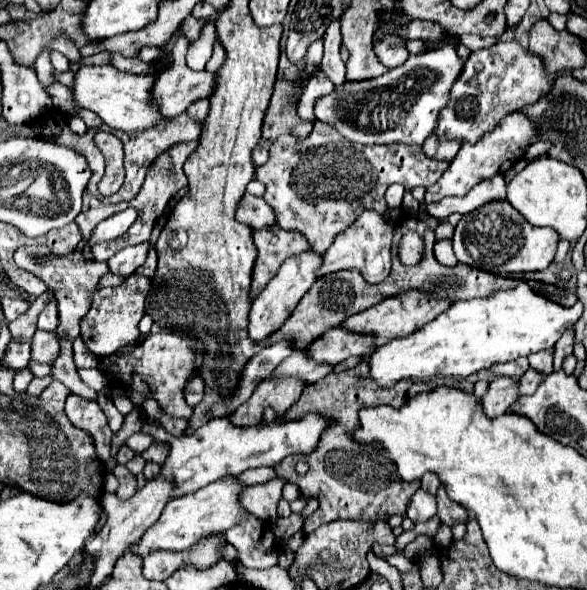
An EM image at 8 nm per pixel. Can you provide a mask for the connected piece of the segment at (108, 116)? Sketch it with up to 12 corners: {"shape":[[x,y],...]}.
{"shape":[[81,66],[73,102],[107,126],[133,132],[165,118],[155,78]]}

